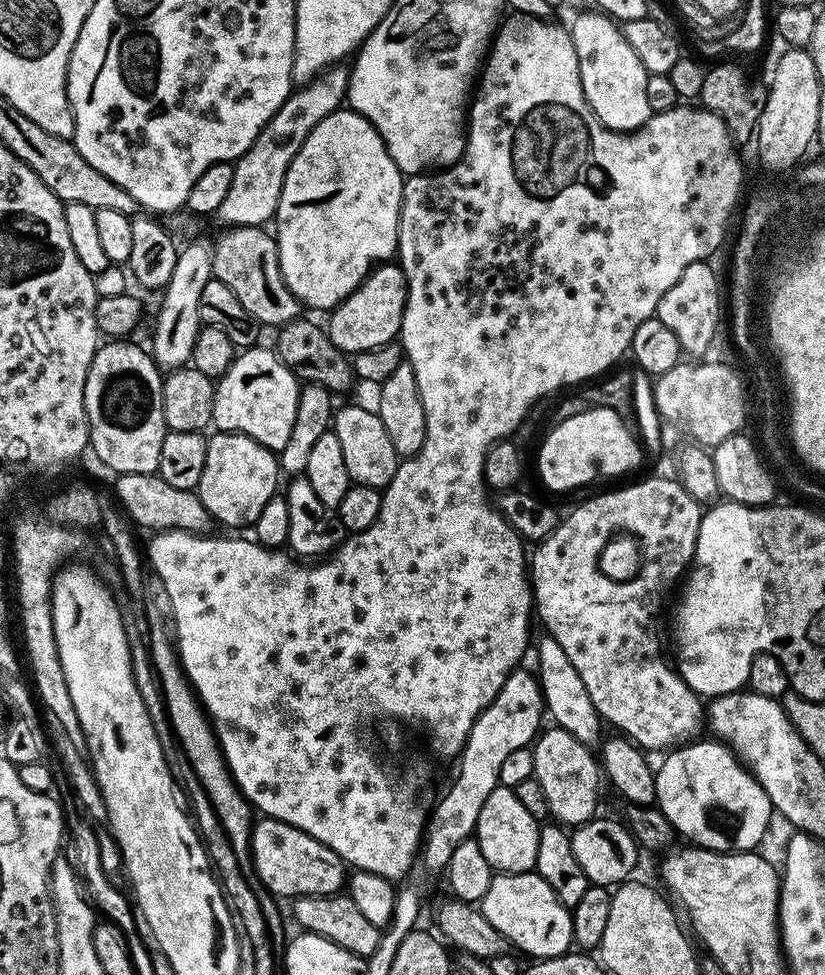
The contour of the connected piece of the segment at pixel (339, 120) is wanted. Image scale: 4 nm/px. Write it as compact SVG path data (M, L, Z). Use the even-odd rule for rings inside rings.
M344 106L331 112L310 130L310 138L302 142L302 150L294 154L294 162L290 162L290 170L286 170L282 198L274 217L281 276L305 309L335 308L373 268L397 255L404 181L405 177L398 166L394 166L376 127L351 107Z

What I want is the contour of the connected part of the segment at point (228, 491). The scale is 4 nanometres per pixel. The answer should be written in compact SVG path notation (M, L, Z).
M217 431L215 435L208 436L206 467L194 491L213 521L220 523L221 520L232 528L255 525L258 514L262 514L262 506L277 495L276 483L282 479L277 453L240 432Z

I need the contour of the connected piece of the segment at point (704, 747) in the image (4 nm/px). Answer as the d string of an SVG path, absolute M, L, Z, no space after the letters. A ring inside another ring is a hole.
M707 738L708 740L697 739L695 742L685 743L683 746L677 746L667 753L668 756L664 761L661 762L660 768L655 769L656 774L656 804L662 810L662 814L666 814L666 818L674 827L676 827L677 833L681 837L684 836L685 841L691 842L693 845L699 846L701 848L708 848L711 852L750 852L759 849L760 843L764 840L764 835L768 832L768 823L771 822L772 816L774 817L774 809L770 798L766 794L766 790L762 790L762 786L758 783L752 773L744 767L736 758L736 753L728 747L727 744L715 739Z

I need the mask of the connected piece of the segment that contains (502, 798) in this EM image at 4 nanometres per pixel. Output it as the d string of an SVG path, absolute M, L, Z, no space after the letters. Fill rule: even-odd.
M497 786L479 811L474 838L482 846L486 862L497 872L530 872L538 858L538 834L540 824L530 818L529 812L518 802L515 788Z

